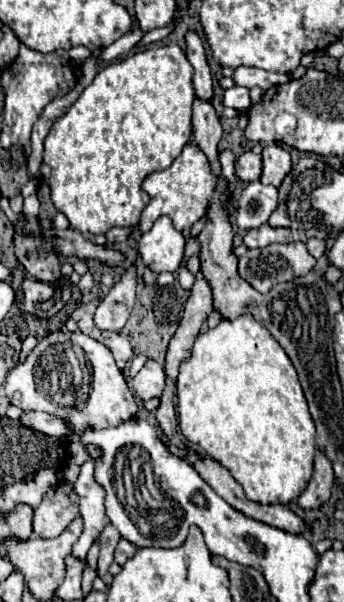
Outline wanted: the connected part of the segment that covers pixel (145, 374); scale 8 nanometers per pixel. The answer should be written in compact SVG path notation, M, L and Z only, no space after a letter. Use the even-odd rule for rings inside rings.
M148 360L144 364L144 368L132 378L132 388L136 392L136 396L140 400L150 400L150 398L156 398L162 394L164 390L164 366L154 362L154 360Z

